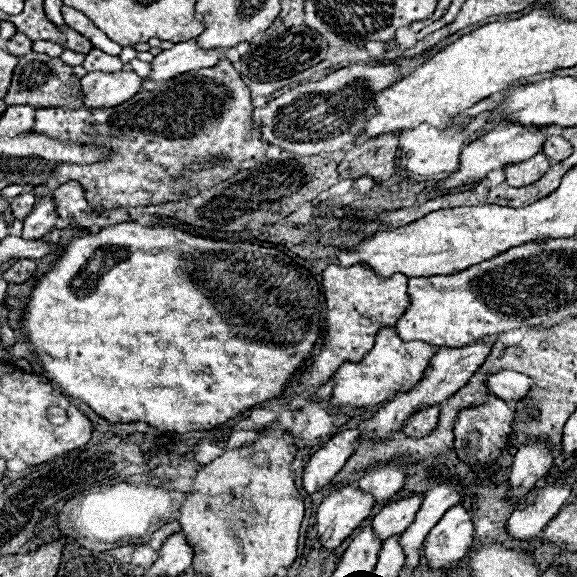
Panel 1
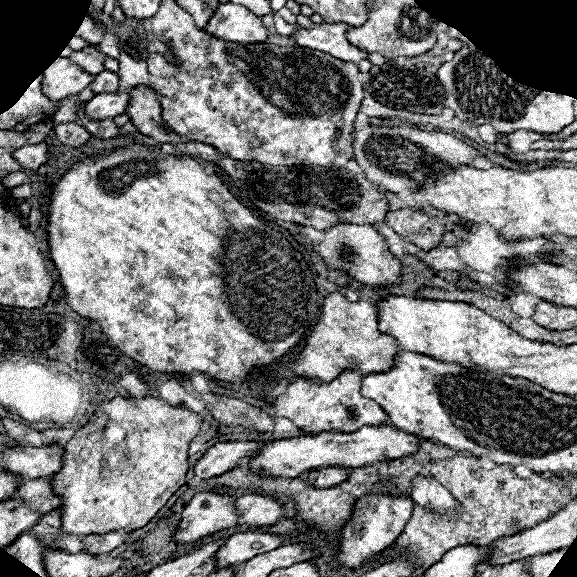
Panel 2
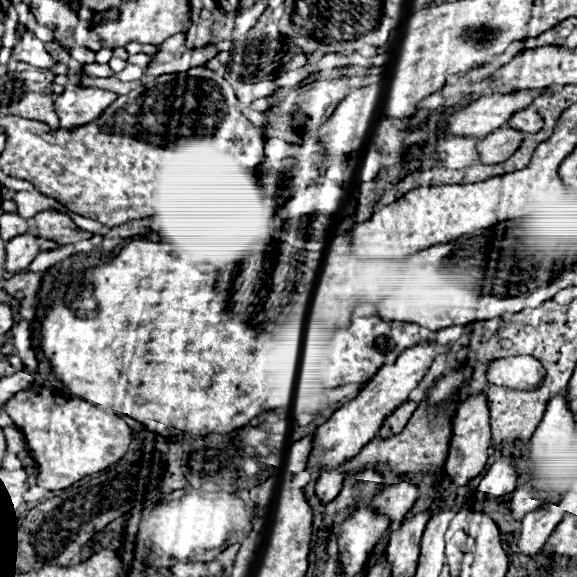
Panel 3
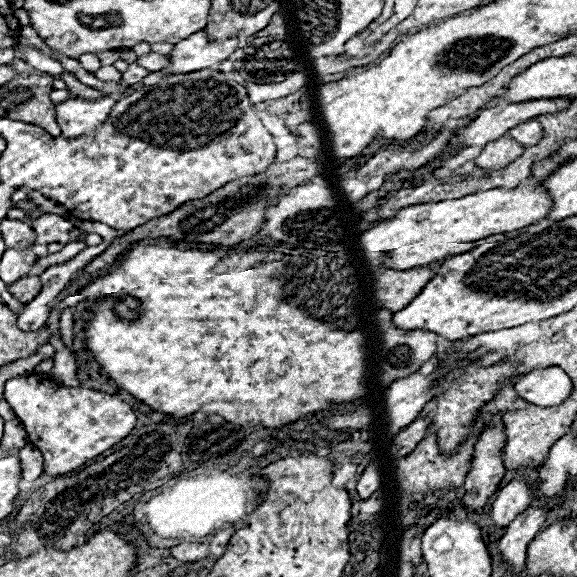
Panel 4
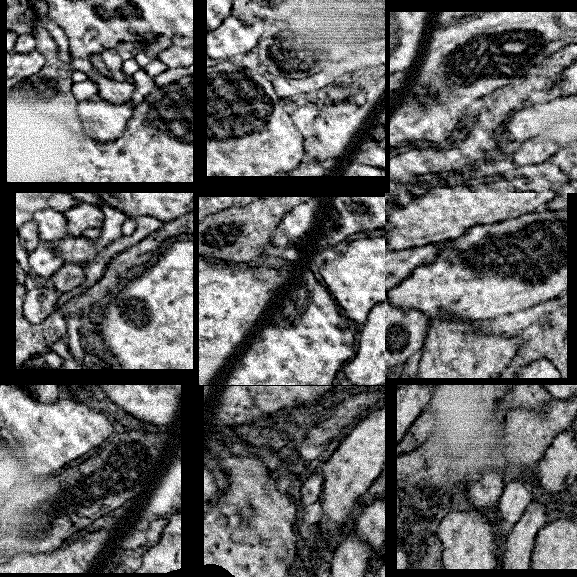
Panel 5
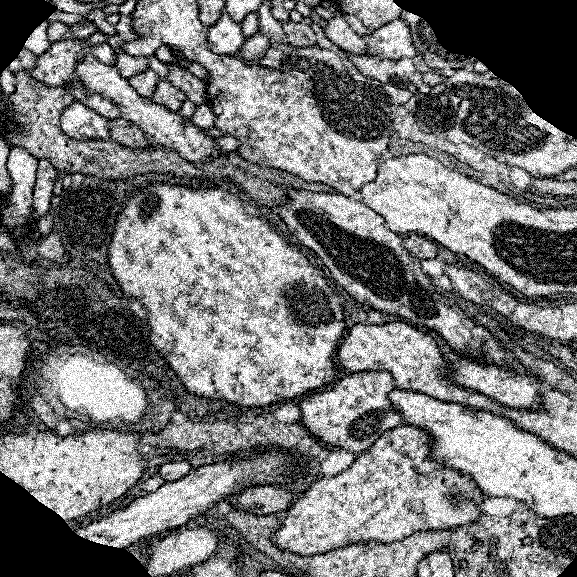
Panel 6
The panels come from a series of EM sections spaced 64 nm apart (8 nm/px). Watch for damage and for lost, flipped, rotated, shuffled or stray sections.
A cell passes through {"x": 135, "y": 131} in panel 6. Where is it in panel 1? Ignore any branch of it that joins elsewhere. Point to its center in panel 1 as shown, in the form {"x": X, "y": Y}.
{"x": 24, "y": 269}

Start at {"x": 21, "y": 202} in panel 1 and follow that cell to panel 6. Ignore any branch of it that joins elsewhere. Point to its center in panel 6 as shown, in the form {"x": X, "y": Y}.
{"x": 145, "y": 84}

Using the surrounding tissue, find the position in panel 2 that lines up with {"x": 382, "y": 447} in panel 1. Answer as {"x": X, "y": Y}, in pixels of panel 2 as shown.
{"x": 285, "y": 473}

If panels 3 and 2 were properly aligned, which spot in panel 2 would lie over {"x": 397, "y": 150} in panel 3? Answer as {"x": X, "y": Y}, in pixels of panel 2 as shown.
{"x": 479, "y": 266}

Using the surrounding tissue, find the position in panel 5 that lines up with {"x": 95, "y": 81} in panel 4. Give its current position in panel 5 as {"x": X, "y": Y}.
{"x": 117, "y": 74}

